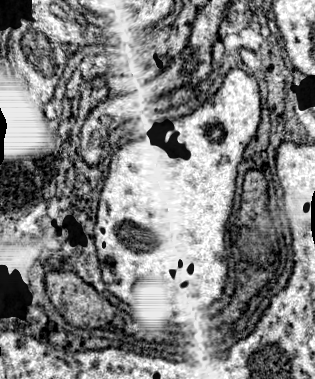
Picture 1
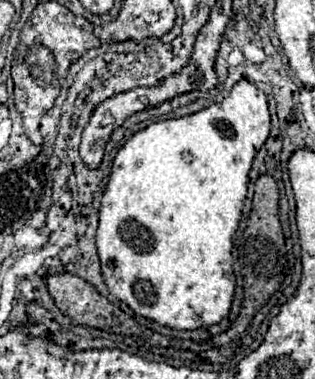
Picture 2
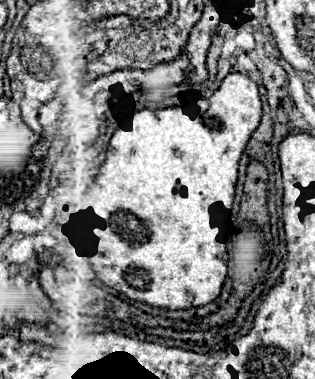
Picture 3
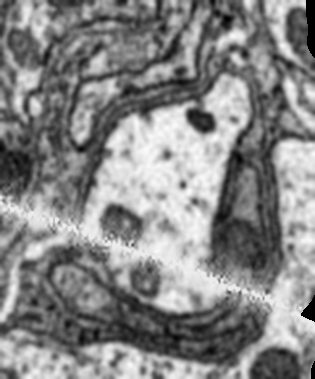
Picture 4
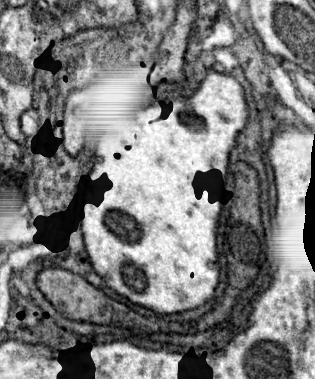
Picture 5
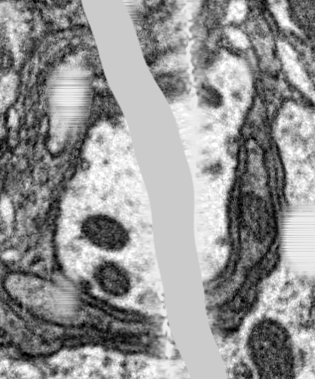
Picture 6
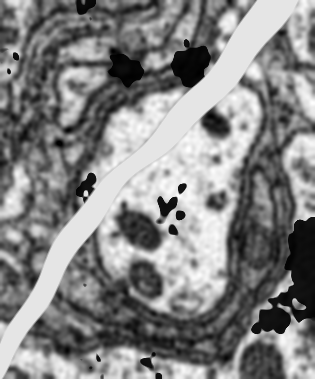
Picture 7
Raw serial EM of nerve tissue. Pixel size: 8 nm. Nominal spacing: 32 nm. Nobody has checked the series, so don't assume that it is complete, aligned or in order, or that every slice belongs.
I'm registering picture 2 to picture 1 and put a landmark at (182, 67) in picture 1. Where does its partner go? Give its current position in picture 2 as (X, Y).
(190, 79)

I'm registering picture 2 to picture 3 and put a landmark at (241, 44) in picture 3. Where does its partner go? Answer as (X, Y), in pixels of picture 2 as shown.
(249, 54)

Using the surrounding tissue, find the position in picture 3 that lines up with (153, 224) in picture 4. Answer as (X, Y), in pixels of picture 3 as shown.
(165, 225)

